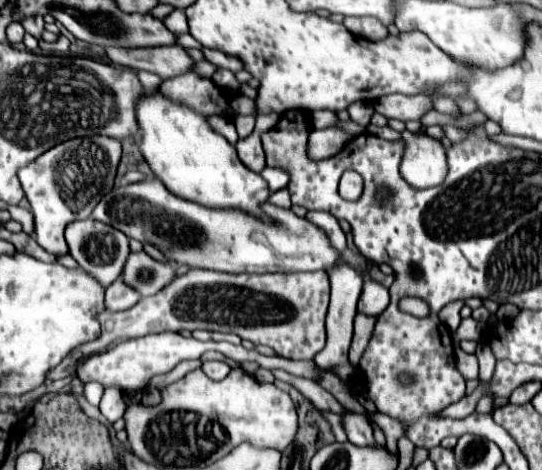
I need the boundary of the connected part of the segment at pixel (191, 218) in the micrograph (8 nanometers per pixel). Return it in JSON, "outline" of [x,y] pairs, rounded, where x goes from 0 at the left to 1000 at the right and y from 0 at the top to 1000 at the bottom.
{"outline":[[[280,379],[280,383],[266,383],[266,387],[251,387],[251,391],[232,391],[232,396],[221,396],[221,400],[210,400],[203,413],[196,413],[185,434],[173,443],[170,460],[192,477],[203,477],[210,485],[218,485],[221,494],[229,494],[236,506],[251,506],[258,515],[273,515],[273,511],[288,511],[284,523],[314,553],[314,557],[325,557],[325,562],[339,562],[347,570],[376,570],[376,574],[399,574],[399,579],[424,579],[424,583],[491,583],[491,579],[583,579],[583,574],[605,574],[609,566],[616,566],[616,557],[627,549],[624,532],[609,519],[601,494],[594,485],[587,485],[583,477],[568,472],[565,464],[550,464],[539,447],[524,447],[524,443],[513,443],[513,438],[502,438],[502,434],[487,434],[483,447],[509,468],[509,477],[502,472],[483,472],[480,464],[469,464],[454,451],[443,451],[443,447],[391,447],[391,443],[380,443],[380,438],[369,438],[369,434],[358,434],[358,430],[347,430],[347,426],[336,426],[328,417],[321,417],[317,409],[306,404],[306,396],[292,383],[292,379]]]}

